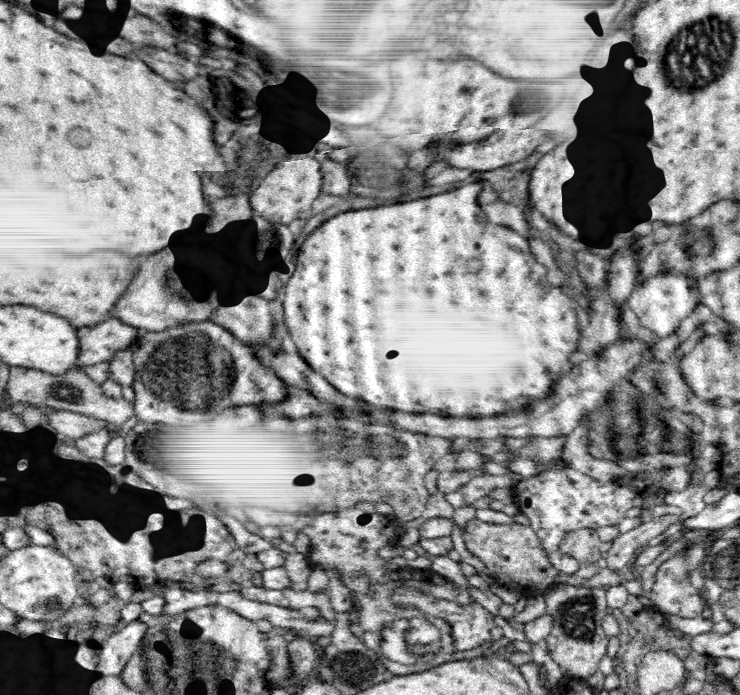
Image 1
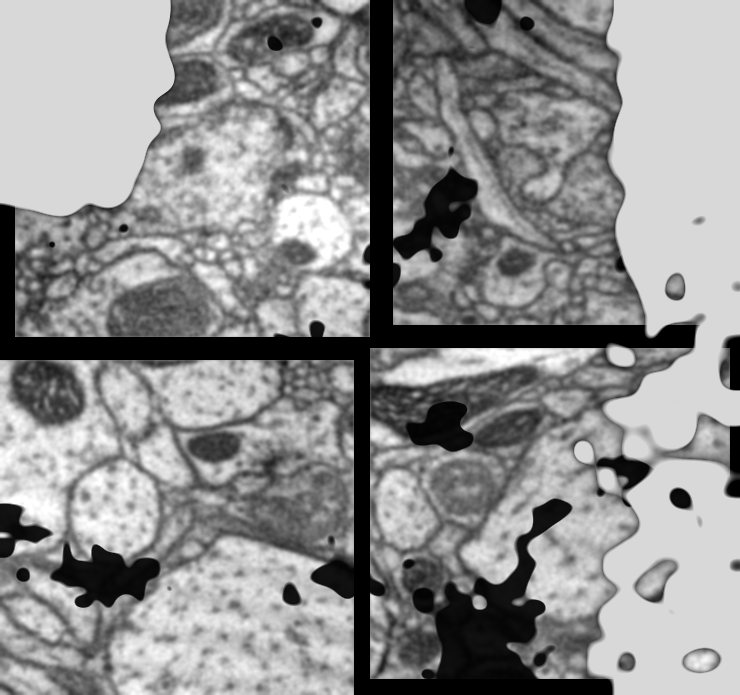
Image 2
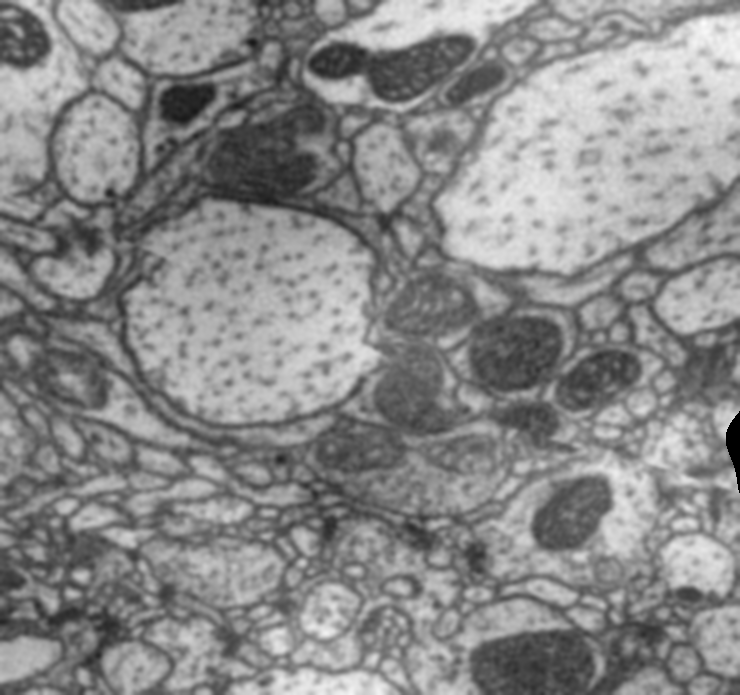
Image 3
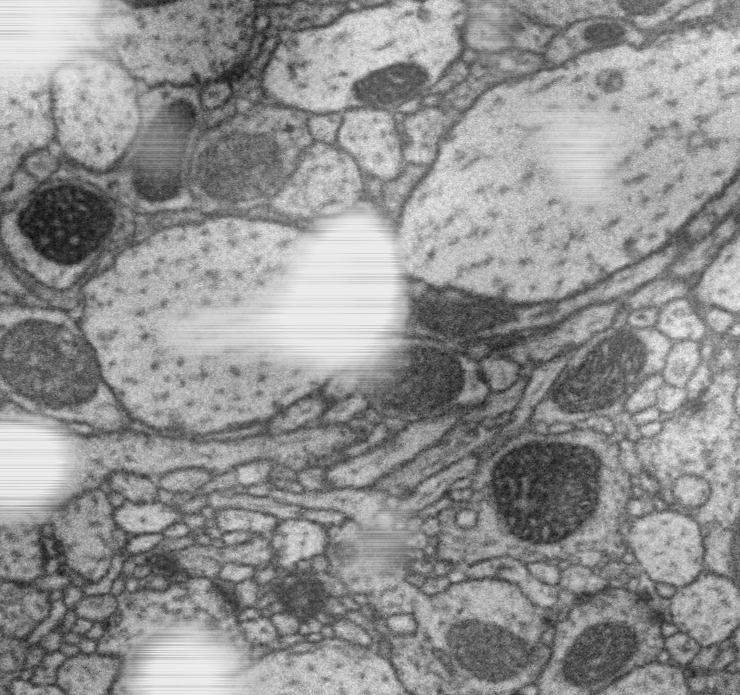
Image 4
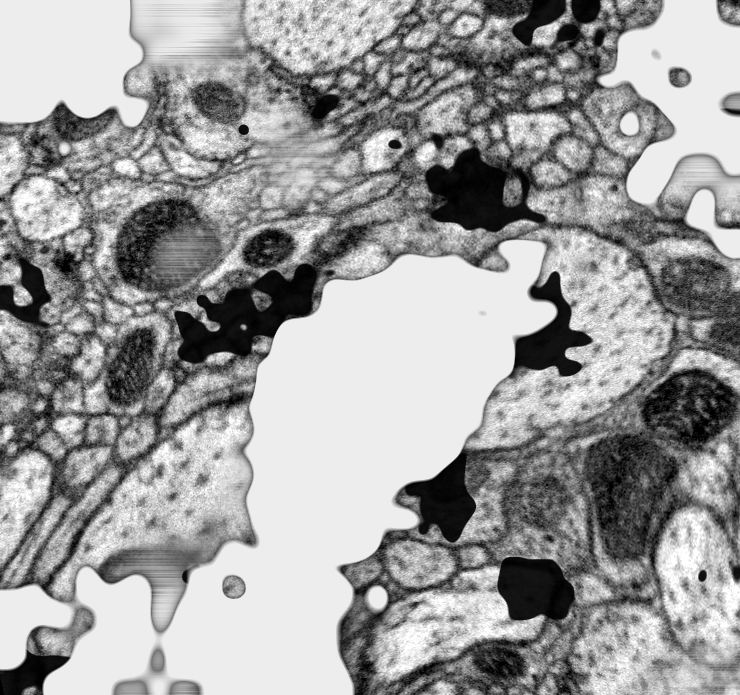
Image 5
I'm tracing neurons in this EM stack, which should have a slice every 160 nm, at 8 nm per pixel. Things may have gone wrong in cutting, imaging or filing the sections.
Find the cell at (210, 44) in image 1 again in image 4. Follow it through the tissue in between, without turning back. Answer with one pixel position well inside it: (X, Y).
(379, 57)

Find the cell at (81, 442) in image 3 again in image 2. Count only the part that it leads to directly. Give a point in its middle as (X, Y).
(495, 206)

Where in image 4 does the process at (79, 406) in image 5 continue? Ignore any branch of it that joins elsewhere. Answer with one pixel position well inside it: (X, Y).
(684, 359)

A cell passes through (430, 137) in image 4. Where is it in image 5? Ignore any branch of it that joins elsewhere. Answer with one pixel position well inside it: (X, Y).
(361, 569)

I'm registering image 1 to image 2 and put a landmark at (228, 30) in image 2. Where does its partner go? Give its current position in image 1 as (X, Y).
(127, 391)

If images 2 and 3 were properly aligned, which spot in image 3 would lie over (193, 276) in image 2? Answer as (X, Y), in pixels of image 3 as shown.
(583, 627)

